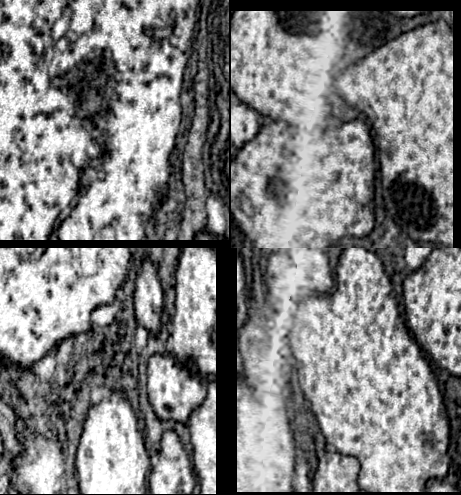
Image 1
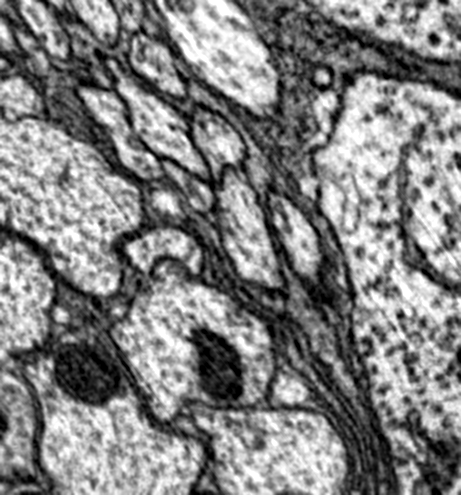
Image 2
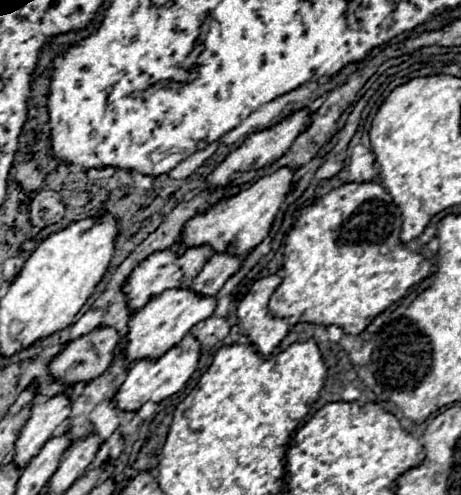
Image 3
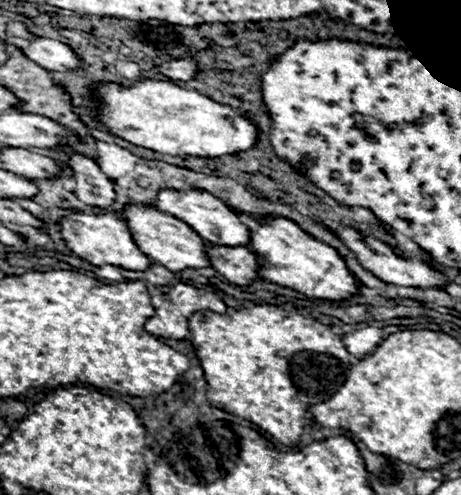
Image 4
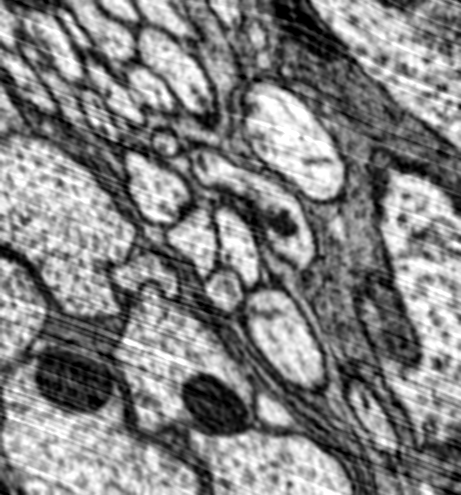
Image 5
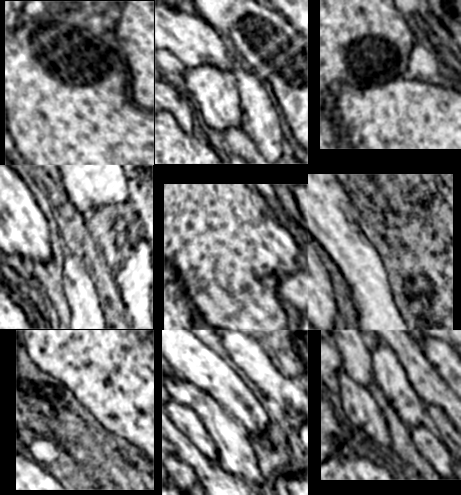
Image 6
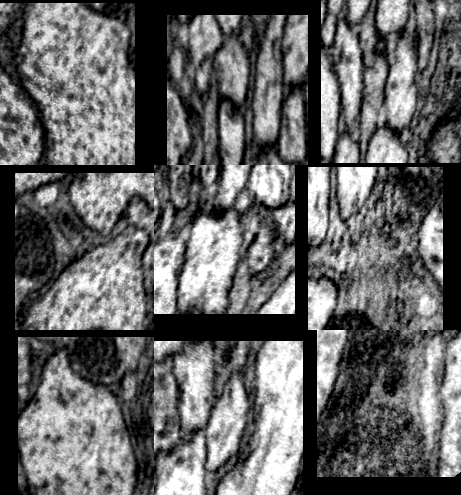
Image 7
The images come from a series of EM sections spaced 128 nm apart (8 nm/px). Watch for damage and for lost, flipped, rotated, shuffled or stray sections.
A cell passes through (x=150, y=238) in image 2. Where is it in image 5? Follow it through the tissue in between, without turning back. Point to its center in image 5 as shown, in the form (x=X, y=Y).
(x=130, y=276)

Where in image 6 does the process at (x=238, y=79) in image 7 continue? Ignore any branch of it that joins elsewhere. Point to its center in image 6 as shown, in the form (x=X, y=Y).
(x=388, y=373)

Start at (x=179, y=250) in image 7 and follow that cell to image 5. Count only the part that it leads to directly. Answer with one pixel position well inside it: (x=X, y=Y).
(x=194, y=235)

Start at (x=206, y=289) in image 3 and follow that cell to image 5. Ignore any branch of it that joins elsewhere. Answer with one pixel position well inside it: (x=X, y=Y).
(x=224, y=289)

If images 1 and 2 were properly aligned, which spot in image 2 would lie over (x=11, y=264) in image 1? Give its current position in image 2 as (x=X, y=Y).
(x=406, y=126)

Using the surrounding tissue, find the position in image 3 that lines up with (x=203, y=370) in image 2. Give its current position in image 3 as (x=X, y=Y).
(x=360, y=237)

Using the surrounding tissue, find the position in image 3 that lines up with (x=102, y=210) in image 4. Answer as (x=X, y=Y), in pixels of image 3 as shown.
(x=142, y=348)

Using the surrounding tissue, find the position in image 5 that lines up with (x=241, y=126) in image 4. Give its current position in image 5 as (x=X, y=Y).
(x=320, y=158)

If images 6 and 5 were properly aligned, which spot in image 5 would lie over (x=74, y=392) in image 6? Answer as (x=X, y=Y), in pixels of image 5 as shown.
(x=360, y=63)

